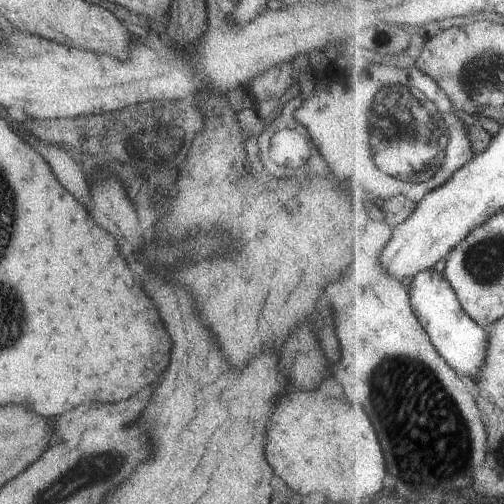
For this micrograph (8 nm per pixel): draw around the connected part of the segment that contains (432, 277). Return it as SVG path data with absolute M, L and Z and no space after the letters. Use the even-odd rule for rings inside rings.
M428 269L417 274L411 285L411 301L416 316L424 323L424 328L431 334L434 346L448 360L459 374L478 378L488 364L491 328L482 326L465 310L455 286L445 272Z

